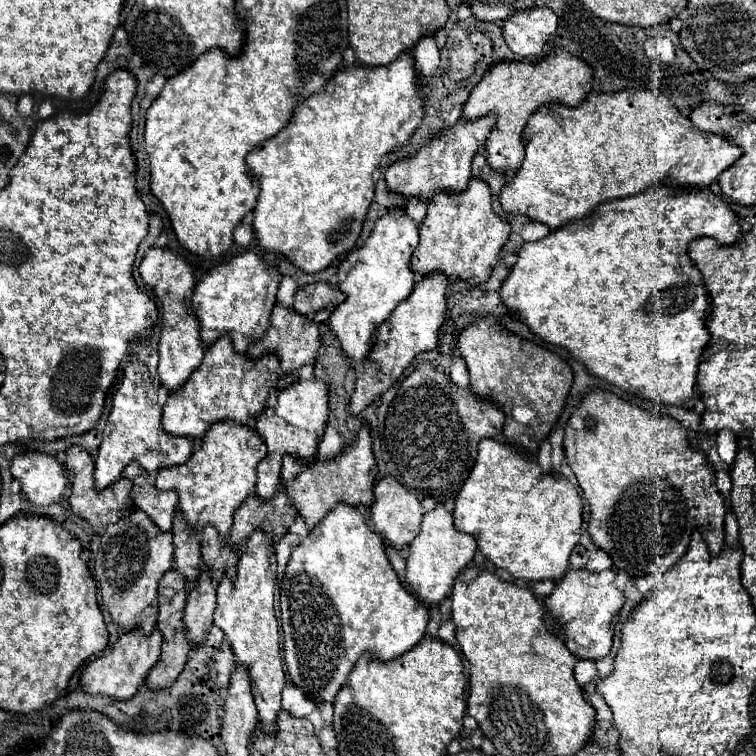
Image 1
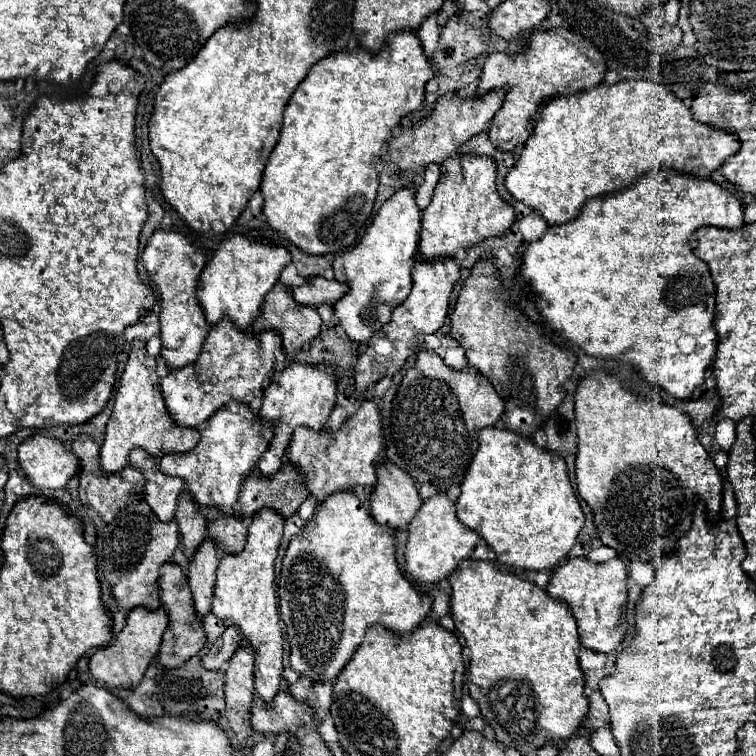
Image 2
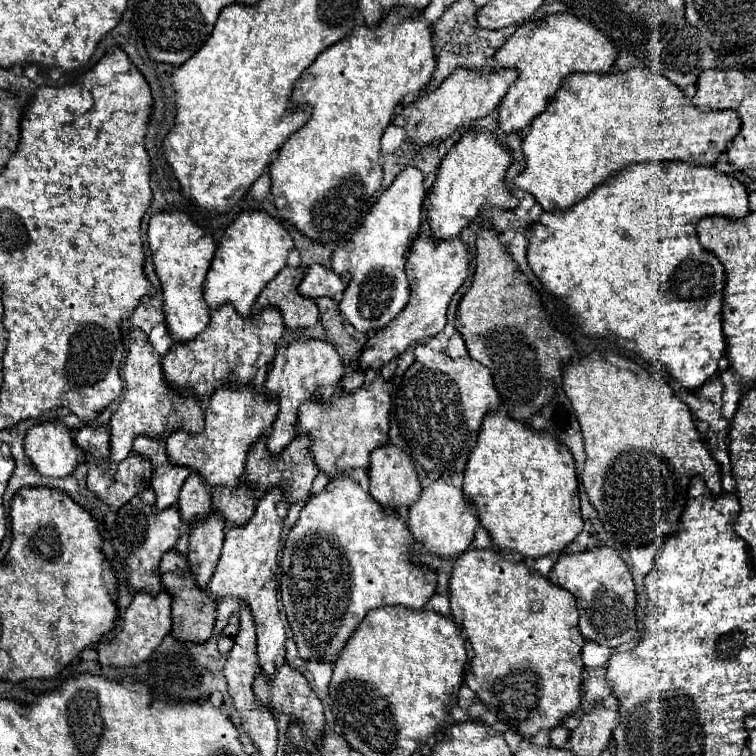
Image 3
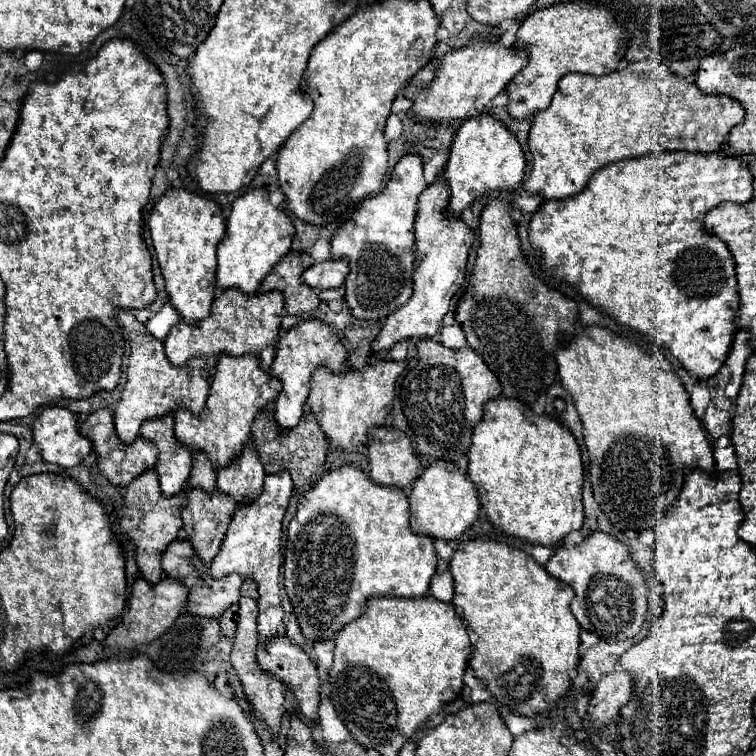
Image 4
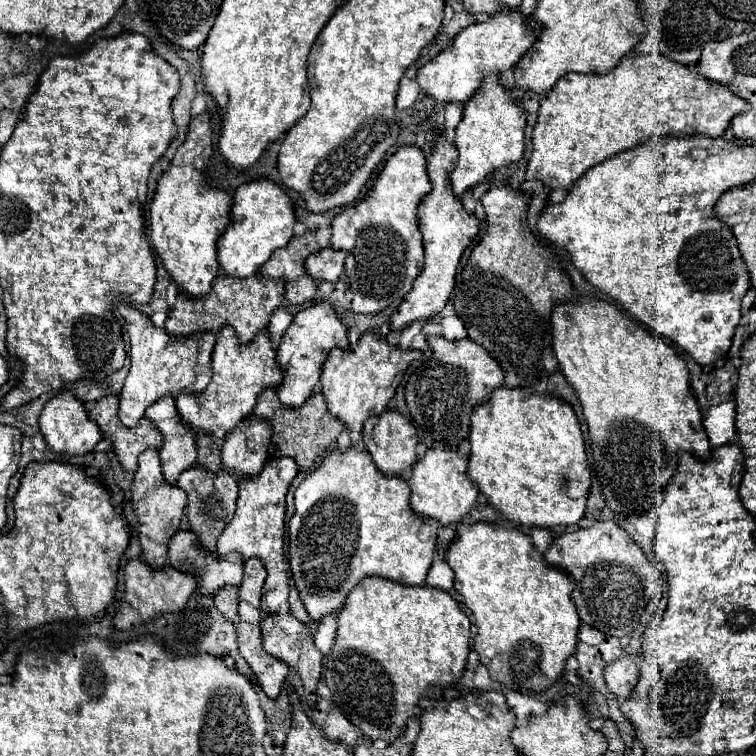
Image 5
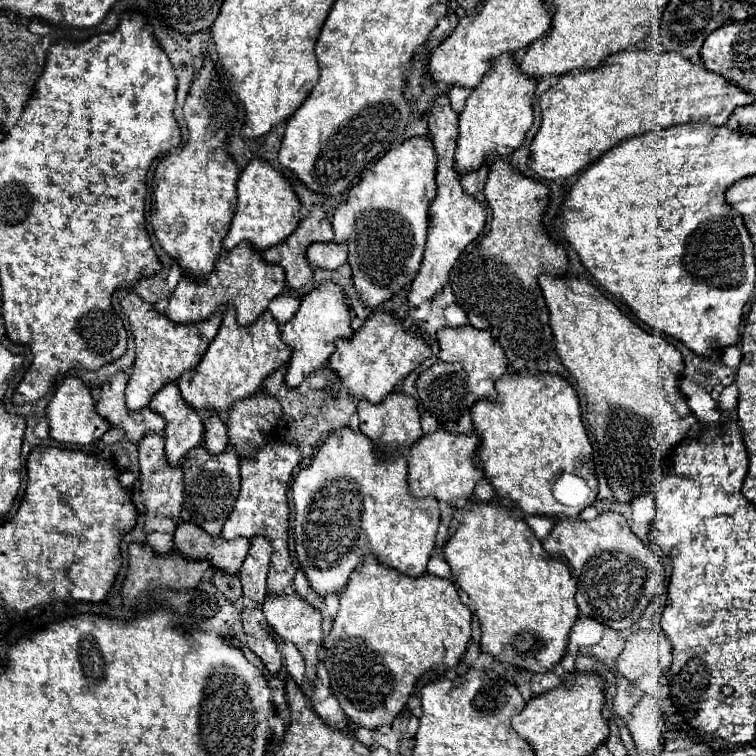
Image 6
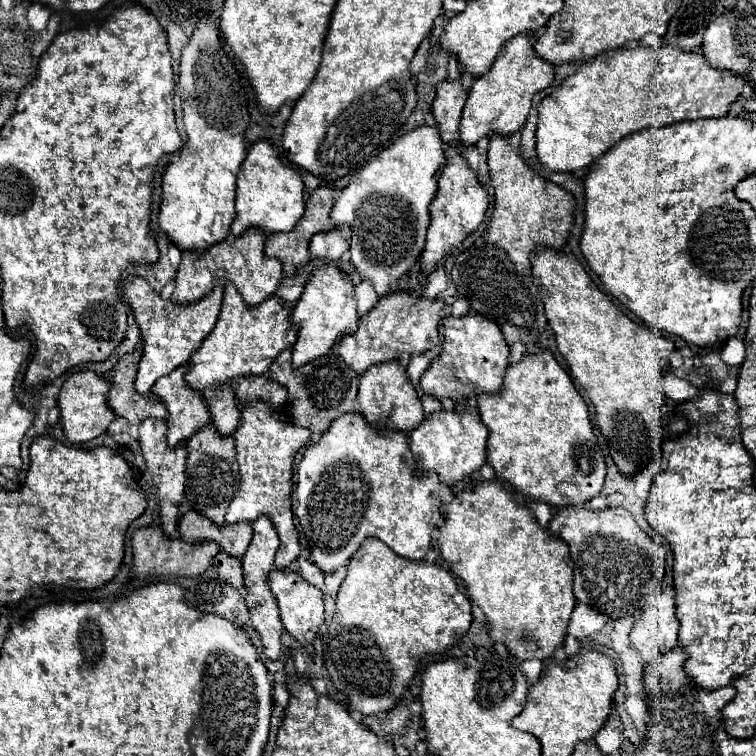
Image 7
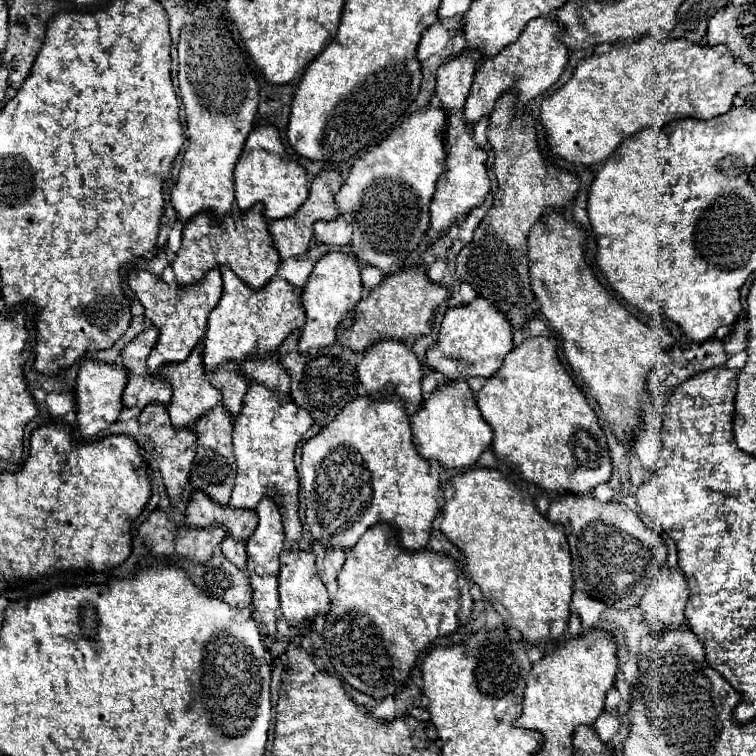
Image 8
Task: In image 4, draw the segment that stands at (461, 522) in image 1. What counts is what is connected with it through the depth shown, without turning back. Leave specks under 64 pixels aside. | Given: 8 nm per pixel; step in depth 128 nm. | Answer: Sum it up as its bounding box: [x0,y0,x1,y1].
[468,396,584,546]

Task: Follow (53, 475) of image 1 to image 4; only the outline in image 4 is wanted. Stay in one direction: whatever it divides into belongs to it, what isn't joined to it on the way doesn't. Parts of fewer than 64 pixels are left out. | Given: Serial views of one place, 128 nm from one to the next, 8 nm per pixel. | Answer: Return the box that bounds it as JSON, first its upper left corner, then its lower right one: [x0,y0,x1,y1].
[34,406,92,468]

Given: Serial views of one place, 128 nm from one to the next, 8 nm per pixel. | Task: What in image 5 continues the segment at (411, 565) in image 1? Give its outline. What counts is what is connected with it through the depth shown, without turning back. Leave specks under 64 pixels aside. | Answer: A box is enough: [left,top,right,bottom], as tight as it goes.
[408,448,478,524]

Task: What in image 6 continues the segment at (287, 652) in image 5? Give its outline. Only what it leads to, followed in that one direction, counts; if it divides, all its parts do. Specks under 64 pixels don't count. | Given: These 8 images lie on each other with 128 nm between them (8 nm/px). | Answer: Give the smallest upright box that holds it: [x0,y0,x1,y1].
[264,590,322,682]

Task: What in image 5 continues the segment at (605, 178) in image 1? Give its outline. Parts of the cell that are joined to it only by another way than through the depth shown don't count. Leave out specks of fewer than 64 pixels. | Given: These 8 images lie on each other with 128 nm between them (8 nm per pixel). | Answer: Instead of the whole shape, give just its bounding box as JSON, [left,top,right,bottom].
[526,54,750,188]

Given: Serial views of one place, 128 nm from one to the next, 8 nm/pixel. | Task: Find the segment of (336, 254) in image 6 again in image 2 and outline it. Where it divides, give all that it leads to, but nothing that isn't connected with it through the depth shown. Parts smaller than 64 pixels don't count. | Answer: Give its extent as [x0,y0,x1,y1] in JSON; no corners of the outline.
[292,276,346,306]

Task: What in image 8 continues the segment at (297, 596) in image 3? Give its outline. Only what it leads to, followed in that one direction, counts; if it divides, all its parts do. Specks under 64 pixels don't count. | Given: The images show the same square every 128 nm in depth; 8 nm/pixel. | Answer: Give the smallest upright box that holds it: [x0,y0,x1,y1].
[300,394,440,550]

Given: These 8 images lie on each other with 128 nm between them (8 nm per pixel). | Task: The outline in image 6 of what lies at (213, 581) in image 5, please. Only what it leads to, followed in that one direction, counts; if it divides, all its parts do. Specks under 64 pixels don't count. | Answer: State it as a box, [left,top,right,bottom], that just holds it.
[174,522,250,572]

